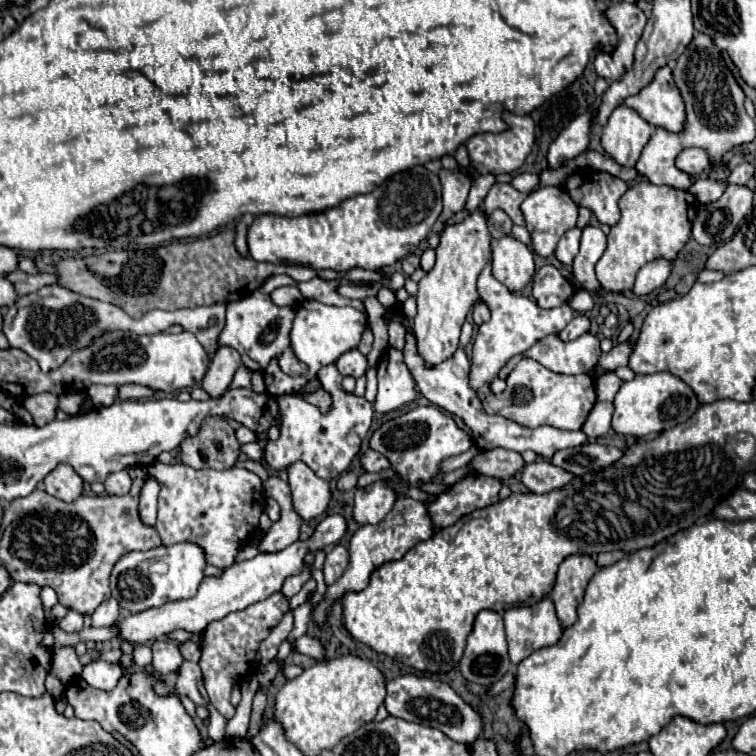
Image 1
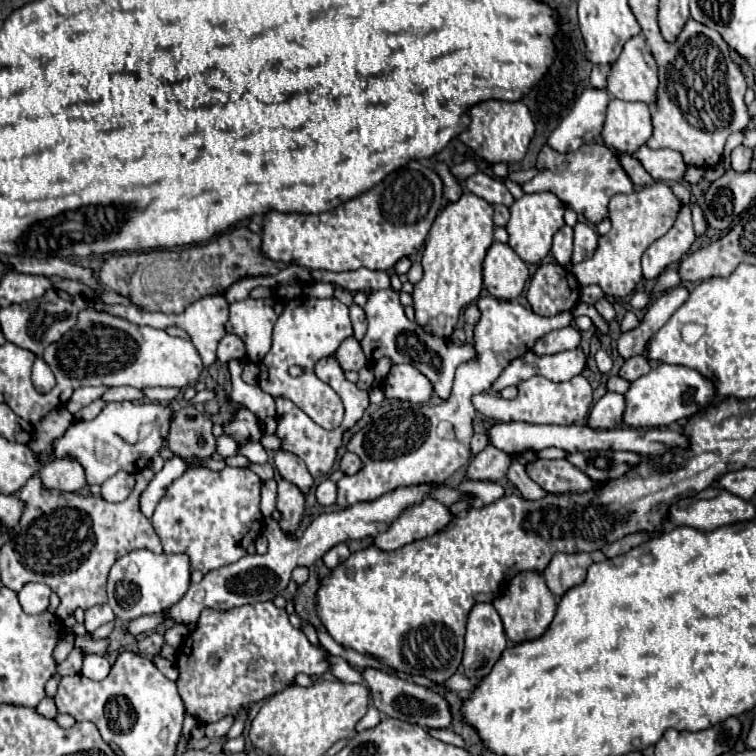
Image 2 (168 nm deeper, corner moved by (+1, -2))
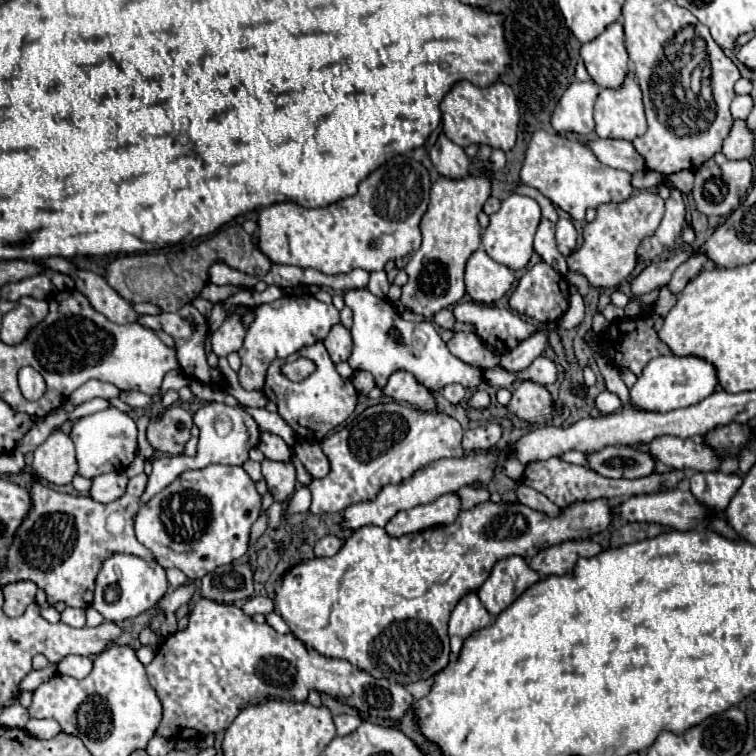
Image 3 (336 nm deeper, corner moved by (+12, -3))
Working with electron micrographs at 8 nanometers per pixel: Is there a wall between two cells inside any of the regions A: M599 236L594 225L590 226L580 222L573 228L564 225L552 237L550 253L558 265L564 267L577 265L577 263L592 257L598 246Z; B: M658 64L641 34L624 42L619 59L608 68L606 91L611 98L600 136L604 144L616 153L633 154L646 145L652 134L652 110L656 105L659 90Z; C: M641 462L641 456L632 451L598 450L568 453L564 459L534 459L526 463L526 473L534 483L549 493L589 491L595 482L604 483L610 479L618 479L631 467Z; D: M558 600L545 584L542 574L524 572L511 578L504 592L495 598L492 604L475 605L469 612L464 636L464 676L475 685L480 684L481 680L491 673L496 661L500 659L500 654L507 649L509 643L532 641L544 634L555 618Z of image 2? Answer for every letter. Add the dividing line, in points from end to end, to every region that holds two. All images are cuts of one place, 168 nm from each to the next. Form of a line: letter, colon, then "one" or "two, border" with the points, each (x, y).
A: two, border (572, 228), (573, 247), (571, 249), (571, 264)
B: two, border (611, 97), (629, 101), (641, 100), (650, 107)
C: two, border (566, 460), (584, 472), (594, 482)
D: two, border (492, 603), (502, 623), (504, 635), (509, 642)

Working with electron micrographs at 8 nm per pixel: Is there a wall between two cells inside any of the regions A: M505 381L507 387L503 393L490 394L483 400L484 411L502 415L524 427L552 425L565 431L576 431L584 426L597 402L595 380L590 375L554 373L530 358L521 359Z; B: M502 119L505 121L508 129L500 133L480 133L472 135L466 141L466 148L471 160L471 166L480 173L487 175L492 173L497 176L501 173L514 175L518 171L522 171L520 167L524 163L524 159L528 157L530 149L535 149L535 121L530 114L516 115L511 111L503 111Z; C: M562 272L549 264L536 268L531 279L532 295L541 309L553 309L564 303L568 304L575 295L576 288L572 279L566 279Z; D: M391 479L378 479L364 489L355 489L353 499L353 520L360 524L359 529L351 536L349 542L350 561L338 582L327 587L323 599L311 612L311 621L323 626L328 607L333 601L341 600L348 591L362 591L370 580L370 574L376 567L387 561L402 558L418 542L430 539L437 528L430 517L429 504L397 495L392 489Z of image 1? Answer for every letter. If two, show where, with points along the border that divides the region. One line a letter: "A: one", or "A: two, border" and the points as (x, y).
A: one
B: one
C: one
D: two, border (397, 495), (389, 511), (378, 522), (362, 524), (360, 526)

